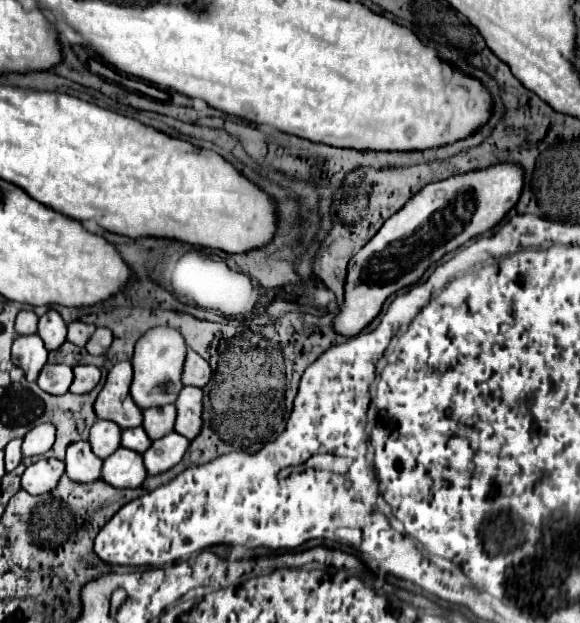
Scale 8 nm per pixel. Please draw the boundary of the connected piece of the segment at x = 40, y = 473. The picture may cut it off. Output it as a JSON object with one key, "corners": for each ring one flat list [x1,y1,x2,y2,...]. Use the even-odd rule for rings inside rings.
{"corners":[[40,459,26,467,22,475,22,489,32,495,48,493,56,487,60,475,64,473,64,463,58,459]]}

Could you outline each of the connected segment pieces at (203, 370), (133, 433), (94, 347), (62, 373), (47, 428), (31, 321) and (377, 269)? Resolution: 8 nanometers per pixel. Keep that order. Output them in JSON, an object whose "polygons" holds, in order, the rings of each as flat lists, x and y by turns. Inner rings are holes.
{"polygons":[[[188,349,186,361,184,361,184,371,182,371,182,383,204,387,210,381,210,375,212,375,210,365,196,351]],[[142,427,122,431,122,447,128,447,128,449,138,451,138,453,144,453,150,447,150,443,152,441,148,439,148,435,146,435,146,431]],[[96,327,90,341,86,343,86,349,92,355,104,355,108,351,110,343,112,343,112,331,108,327]],[[58,363,58,365,46,365,40,371,38,377,38,385,50,393,50,395,64,395,68,391,68,387,72,385,72,367,66,363]],[[38,423,36,427,32,427,24,437,24,445,22,445,24,457,48,453,54,445,54,433,56,427,52,423]],[[20,311,16,317,16,331,20,335,30,335,36,333,36,325,38,325,38,317,34,311]],[[500,163,496,167,454,175,420,189,350,259,344,303,332,321,332,329,344,337,358,335,380,313,384,301,392,293,416,283,444,253,492,229,516,205,522,187,524,171,520,171,516,163]]]}

